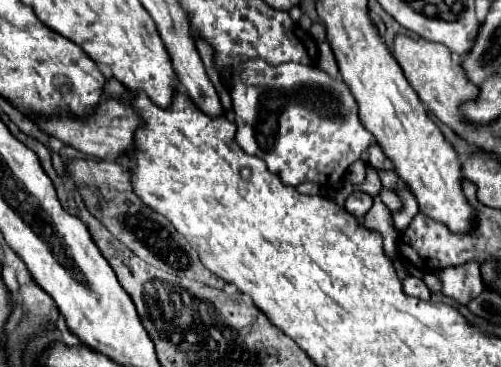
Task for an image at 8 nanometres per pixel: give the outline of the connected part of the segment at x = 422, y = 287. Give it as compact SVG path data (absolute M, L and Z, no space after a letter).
M405 277L403 279L403 291L407 295L423 299L423 301L429 301L429 297L431 297L429 287L423 283L423 279L417 279L417 277Z

